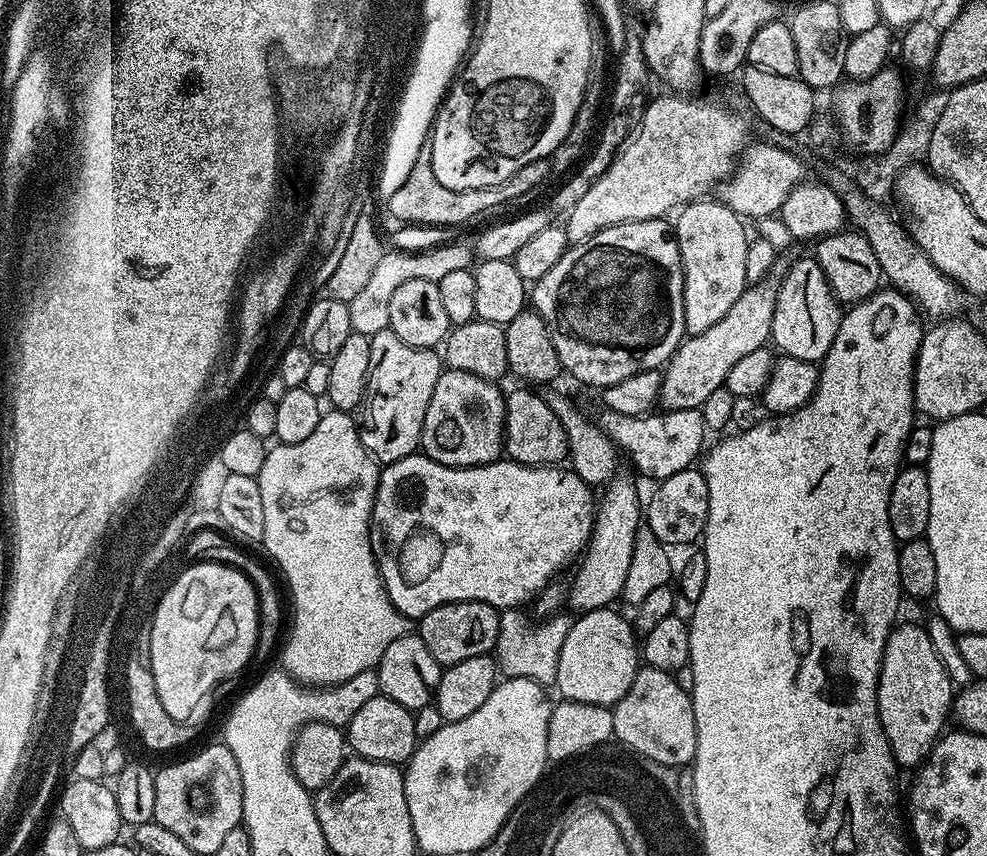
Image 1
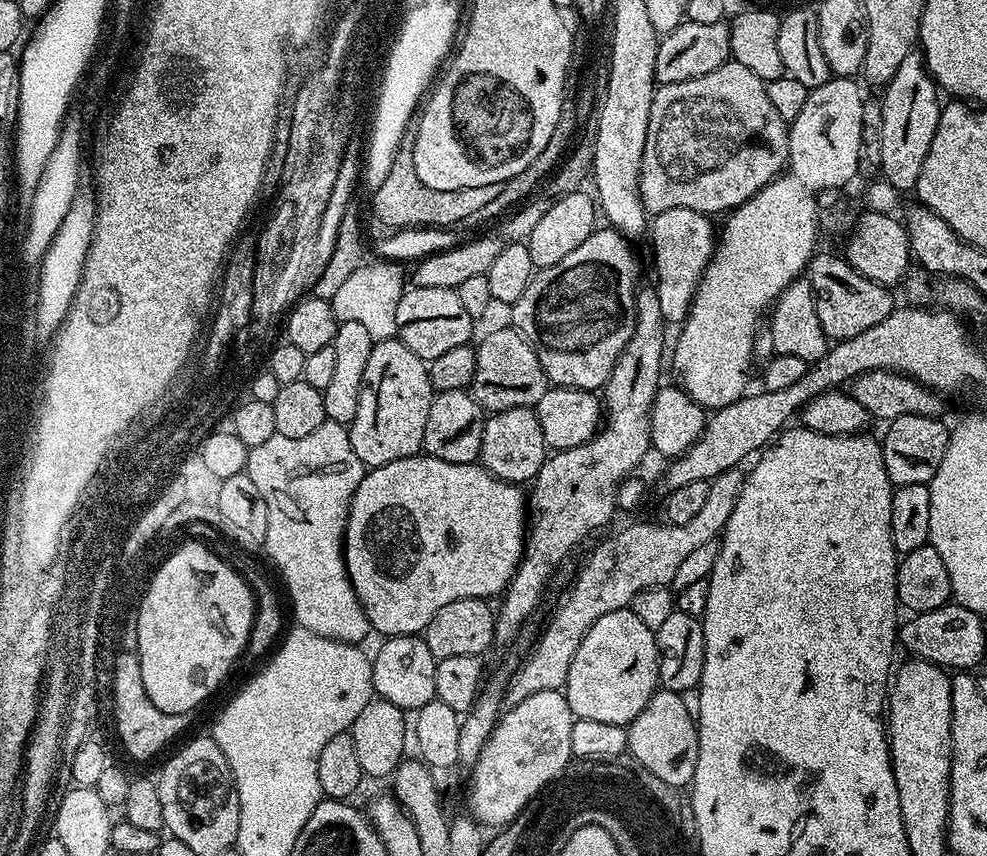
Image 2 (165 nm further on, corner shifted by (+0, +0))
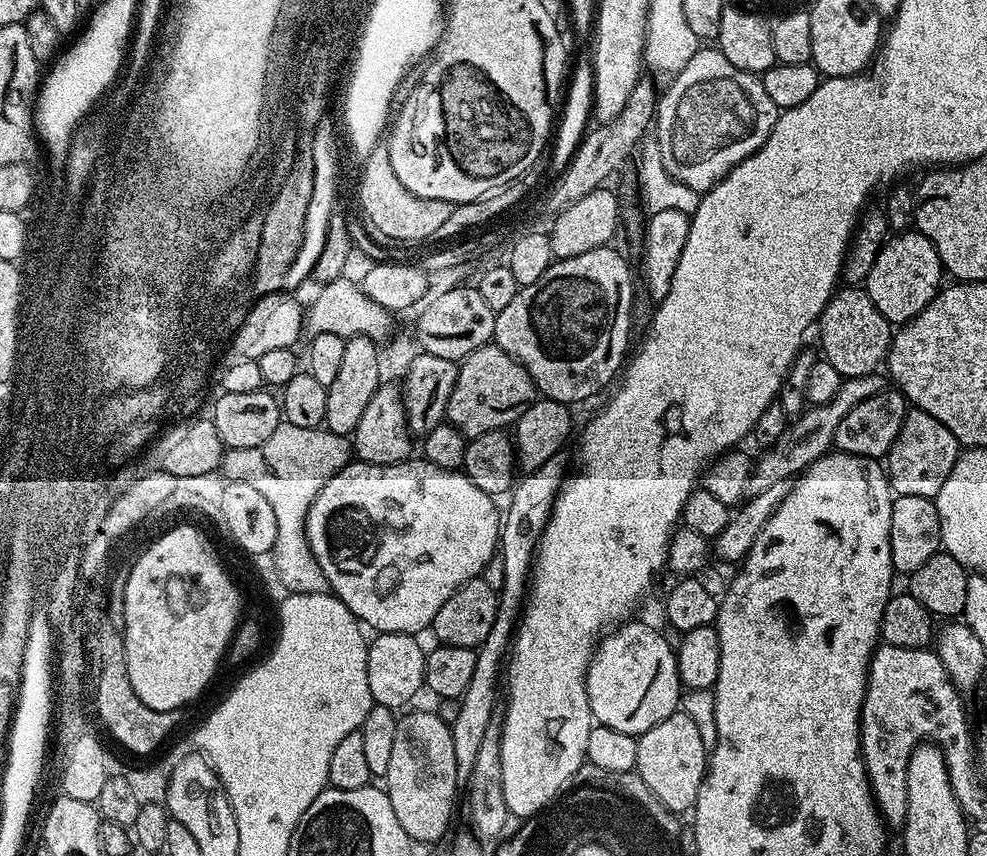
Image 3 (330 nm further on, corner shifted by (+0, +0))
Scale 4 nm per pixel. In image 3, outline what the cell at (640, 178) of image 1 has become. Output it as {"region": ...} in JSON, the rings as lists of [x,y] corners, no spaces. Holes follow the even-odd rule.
{"region":[[[704,46],[701,47],[695,54],[694,58],[690,58],[690,62],[686,62],[684,68],[679,69],[675,73],[676,76],[672,80],[672,85],[668,89],[663,89],[662,95],[659,97],[656,114],[654,117],[655,127],[660,127],[660,164],[659,167],[665,174],[671,176],[679,184],[685,184],[690,190],[706,194],[720,180],[723,180],[724,175],[736,164],[743,162],[746,157],[753,156],[763,144],[770,138],[770,134],[774,130],[776,120],[780,117],[781,109],[777,108],[774,102],[770,102],[770,94],[766,94],[764,89],[763,79],[757,73],[747,72],[746,70],[738,70],[720,53],[719,47]]]}

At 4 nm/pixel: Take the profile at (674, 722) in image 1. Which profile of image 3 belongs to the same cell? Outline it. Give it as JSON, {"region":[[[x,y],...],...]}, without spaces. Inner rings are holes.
{"region":[[[684,710],[662,718],[658,726],[650,726],[638,737],[638,758],[634,771],[641,776],[657,800],[667,808],[669,813],[680,814],[693,807],[698,798],[698,790],[704,781],[708,767],[709,751],[704,748],[704,736],[695,720],[687,716]]]}

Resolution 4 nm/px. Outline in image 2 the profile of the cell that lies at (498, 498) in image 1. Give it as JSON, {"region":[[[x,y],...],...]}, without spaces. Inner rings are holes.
{"region":[[[417,454],[410,458],[402,458],[398,462],[390,462],[386,466],[365,471],[358,490],[354,490],[354,498],[350,502],[348,521],[344,527],[344,565],[348,571],[350,582],[356,591],[358,602],[366,614],[373,633],[381,632],[381,637],[414,636],[423,633],[424,627],[446,606],[446,602],[454,602],[458,598],[478,598],[499,596],[524,557],[524,541],[526,539],[526,496],[517,485],[507,484],[497,476],[492,476],[479,463],[451,464],[437,456]]]}

